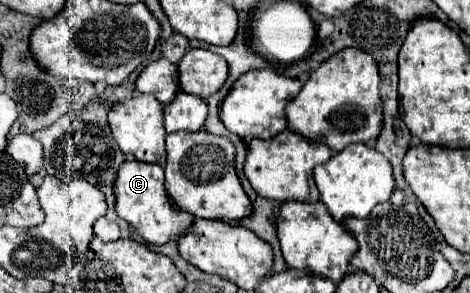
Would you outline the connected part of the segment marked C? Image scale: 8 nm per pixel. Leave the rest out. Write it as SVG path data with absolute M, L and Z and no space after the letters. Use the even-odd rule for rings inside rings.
M128 158L118 170L114 196L118 216L134 226L134 230L150 244L166 244L166 240L170 238L178 240L178 236L182 236L182 232L186 232L186 228L190 228L190 224L194 222L190 214L172 204L164 186L164 170L158 164L146 164Z

